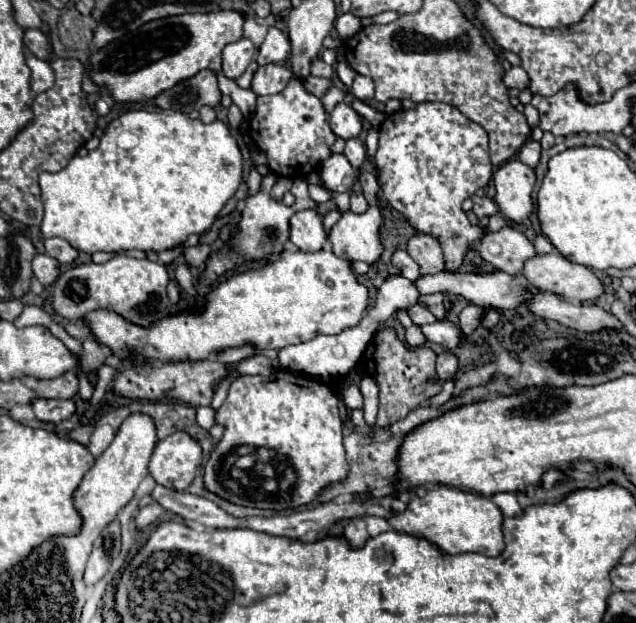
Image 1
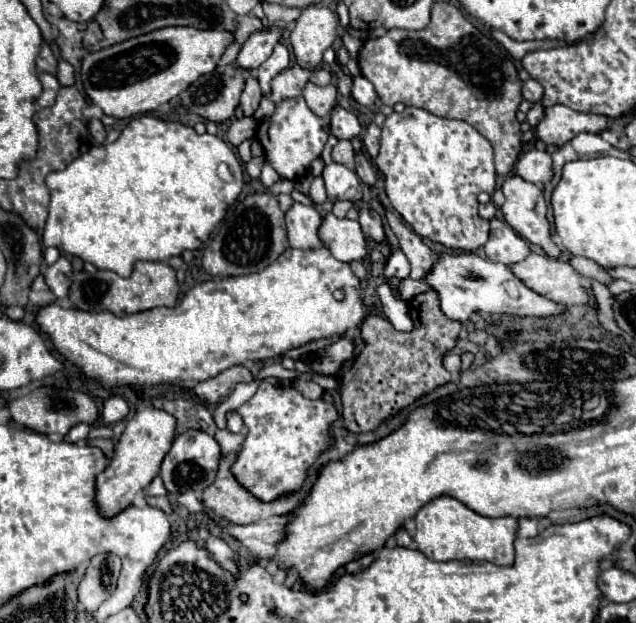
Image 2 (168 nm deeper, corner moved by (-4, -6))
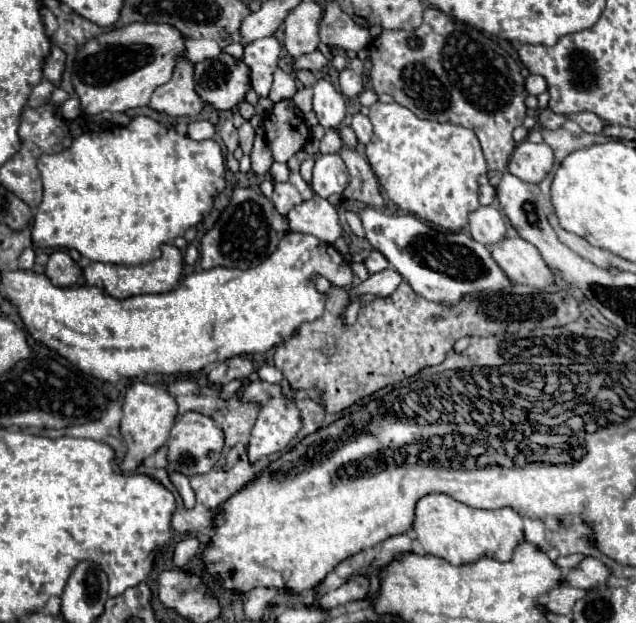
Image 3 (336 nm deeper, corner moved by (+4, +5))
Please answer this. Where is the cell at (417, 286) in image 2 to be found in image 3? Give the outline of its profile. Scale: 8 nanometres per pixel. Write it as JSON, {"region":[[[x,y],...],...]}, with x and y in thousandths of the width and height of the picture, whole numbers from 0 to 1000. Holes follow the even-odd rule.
{"region":[[[613,429],[613,432],[604,432],[597,438],[588,438],[582,448],[553,461],[547,467],[547,474],[550,474],[550,483],[560,483],[572,470],[585,470],[591,477],[613,477],[632,451],[635,448],[629,445],[629,438],[623,438],[623,432]]]}

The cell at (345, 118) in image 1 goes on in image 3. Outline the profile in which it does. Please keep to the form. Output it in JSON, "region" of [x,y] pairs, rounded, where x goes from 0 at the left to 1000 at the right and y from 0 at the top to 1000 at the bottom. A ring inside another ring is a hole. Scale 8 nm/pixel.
{"region":[[[500,127],[494,140],[494,178],[500,185],[500,194],[509,207],[531,204],[531,197],[544,188],[544,165],[535,146],[525,143],[522,133],[513,127]]]}

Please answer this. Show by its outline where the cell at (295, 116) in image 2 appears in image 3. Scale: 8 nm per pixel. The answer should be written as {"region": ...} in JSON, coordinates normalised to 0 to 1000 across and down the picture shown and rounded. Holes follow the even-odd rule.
{"region":[[[459,159],[431,165],[428,178],[415,188],[415,213],[437,262],[450,262],[487,226],[487,204],[462,181]]]}

